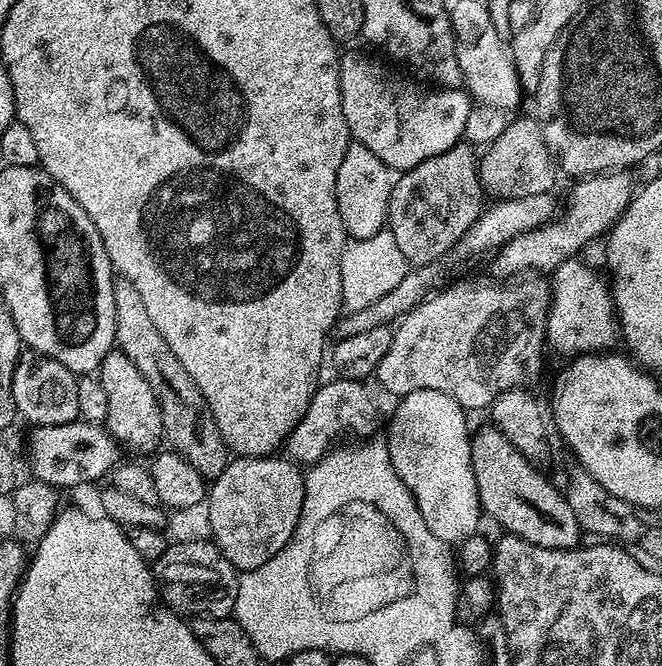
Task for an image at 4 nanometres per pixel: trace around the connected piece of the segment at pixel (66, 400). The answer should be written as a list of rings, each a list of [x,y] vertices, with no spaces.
[[[21,351],[14,366],[12,397],[19,419],[29,420],[32,426],[62,426],[77,419],[80,414],[77,373],[62,366],[62,362],[54,362],[54,358],[43,356],[41,352]]]

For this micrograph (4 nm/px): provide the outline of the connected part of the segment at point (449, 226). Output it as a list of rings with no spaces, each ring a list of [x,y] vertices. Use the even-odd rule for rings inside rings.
[[[461,142],[442,154],[434,154],[434,158],[426,158],[426,162],[418,162],[418,166],[395,177],[386,228],[394,234],[394,242],[398,242],[398,250],[402,250],[402,258],[406,258],[409,265],[433,264],[435,260],[444,260],[447,252],[449,255],[455,249],[462,234],[466,234],[466,230],[470,230],[480,217],[485,204],[486,193],[480,185],[477,149],[472,149],[468,142]]]

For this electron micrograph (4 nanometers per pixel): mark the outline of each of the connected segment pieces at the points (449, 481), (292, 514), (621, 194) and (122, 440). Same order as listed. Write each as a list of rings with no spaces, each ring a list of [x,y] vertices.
[[[414,390],[397,401],[386,435],[391,465],[411,491],[419,513],[436,538],[450,546],[458,546],[466,538],[477,535],[482,509],[470,458],[471,433],[466,422],[467,413],[454,398],[438,390]]]
[[[241,456],[229,459],[226,470],[206,492],[208,524],[217,548],[240,572],[249,572],[274,558],[294,534],[304,501],[304,472],[291,459]]]
[[[627,171],[586,176],[573,184],[576,185],[568,196],[568,205],[565,208],[563,205],[556,219],[526,234],[518,234],[518,238],[496,249],[491,257],[493,277],[520,278],[525,274],[553,273],[560,263],[579,257],[590,241],[599,240],[611,232],[634,195],[634,180]]]
[[[119,350],[106,354],[98,369],[98,375],[102,387],[106,390],[106,399],[110,402],[104,419],[109,434],[114,437],[121,449],[128,451],[129,448],[132,452],[155,453],[161,447],[164,427],[162,410],[158,406],[158,398],[150,382],[146,382],[146,378],[138,374],[138,366],[134,366],[134,362],[130,362],[130,358],[126,358],[126,354]]]

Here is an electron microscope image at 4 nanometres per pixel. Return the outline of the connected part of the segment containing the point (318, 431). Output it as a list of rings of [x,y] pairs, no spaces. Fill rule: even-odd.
[[[335,379],[317,387],[310,406],[306,406],[306,414],[302,414],[298,426],[288,435],[286,452],[297,465],[311,466],[322,459],[343,432],[354,432],[358,438],[368,438],[375,433],[372,431],[376,428],[376,404],[364,389],[365,385],[359,380]]]

